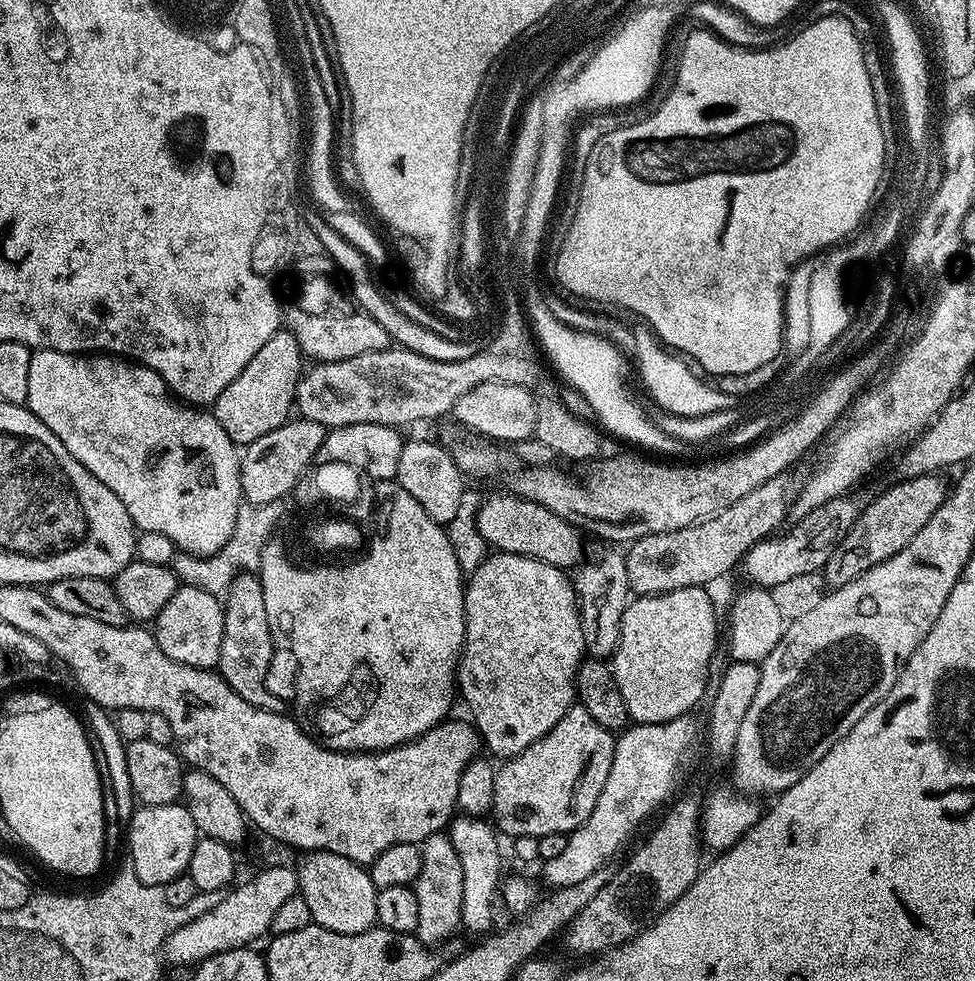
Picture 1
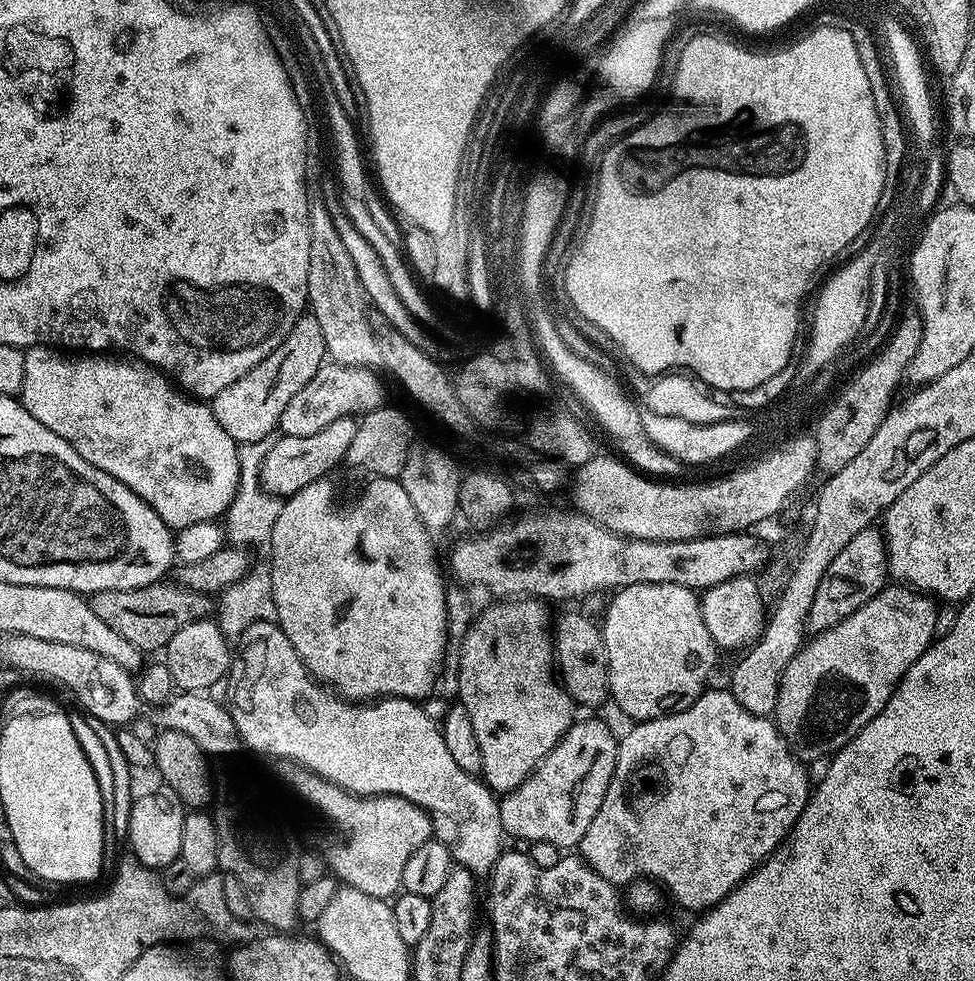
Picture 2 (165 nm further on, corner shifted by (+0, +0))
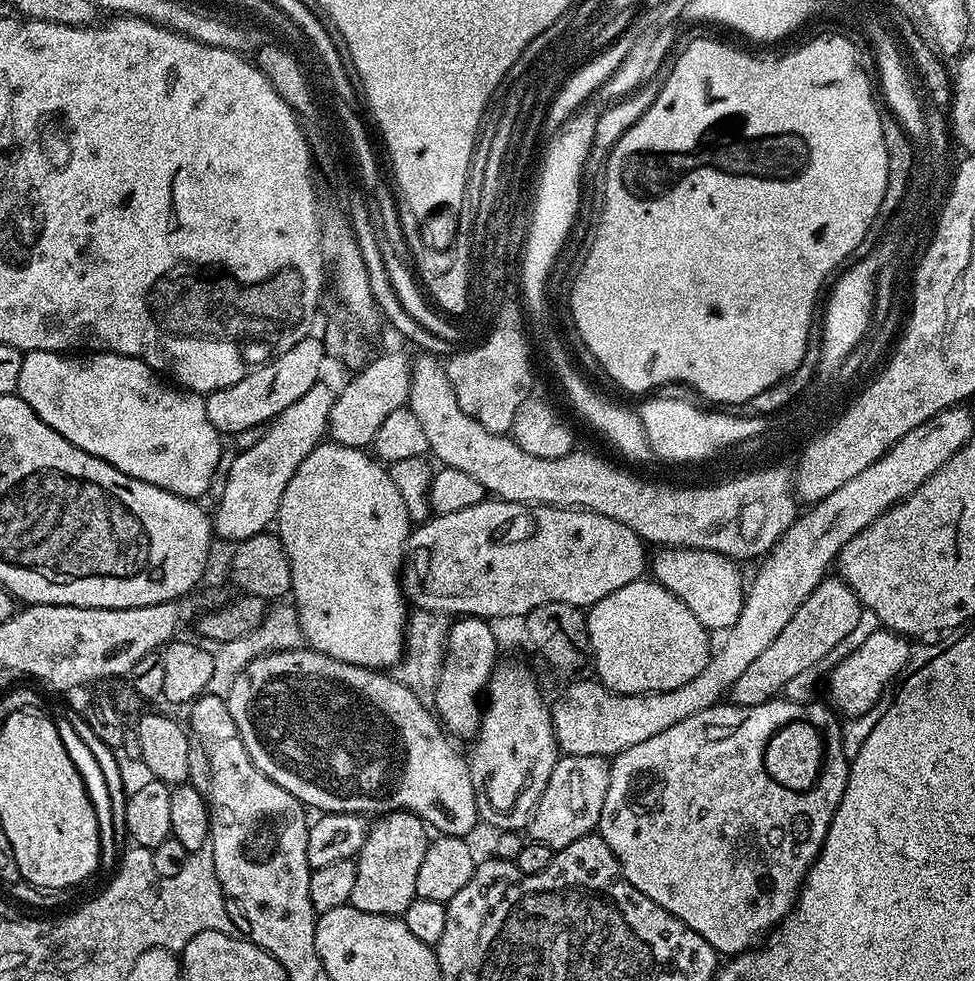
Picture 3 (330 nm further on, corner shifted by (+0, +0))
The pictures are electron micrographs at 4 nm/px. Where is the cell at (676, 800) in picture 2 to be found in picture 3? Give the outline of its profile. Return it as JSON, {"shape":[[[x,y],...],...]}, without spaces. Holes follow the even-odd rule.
{"shape":[[[773,698],[758,706],[721,702],[702,710],[702,714],[694,714],[694,718],[686,718],[686,722],[678,722],[678,726],[670,726],[670,730],[662,730],[662,734],[654,734],[654,738],[646,738],[646,742],[638,742],[638,746],[630,746],[610,760],[606,802],[602,802],[598,835],[604,839],[606,846],[610,846],[624,877],[633,886],[642,890],[646,898],[662,906],[662,910],[690,926],[690,930],[706,938],[717,954],[724,955],[725,952],[728,958],[757,947],[761,937],[781,924],[796,907],[800,885],[822,850],[830,822],[842,802],[848,782],[850,758],[844,752],[841,717],[827,703],[799,704],[796,700],[784,699]]]}

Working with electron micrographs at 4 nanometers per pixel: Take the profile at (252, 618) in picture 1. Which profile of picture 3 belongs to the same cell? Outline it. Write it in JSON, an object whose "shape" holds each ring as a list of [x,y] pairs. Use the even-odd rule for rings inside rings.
{"shape":[[[301,646],[298,648],[287,648],[281,652],[267,652],[264,656],[254,658],[241,672],[234,678],[234,686],[228,689],[226,701],[229,706],[230,715],[234,718],[234,723],[238,726],[238,734],[258,770],[266,774],[282,790],[290,790],[294,798],[298,798],[300,803],[309,809],[317,808],[317,813],[325,812],[358,812],[361,814],[387,814],[390,812],[413,812],[424,821],[429,829],[446,836],[467,837],[468,832],[472,832],[478,825],[476,815],[476,795],[474,794],[474,782],[470,778],[470,766],[468,760],[455,748],[447,732],[444,731],[439,719],[434,715],[433,709],[420,701],[421,697],[417,693],[411,692],[404,685],[403,679],[396,680],[392,674],[385,674],[380,670],[370,668],[359,668],[353,664],[347,664],[341,660],[330,658],[321,652],[315,652],[313,648]]]}

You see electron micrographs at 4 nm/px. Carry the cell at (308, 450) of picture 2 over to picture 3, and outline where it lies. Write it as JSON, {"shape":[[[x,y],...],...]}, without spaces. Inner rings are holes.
{"shape":[[[384,352],[377,360],[369,359],[356,376],[332,402],[327,435],[331,443],[347,448],[367,449],[378,434],[378,426],[386,422],[386,414],[405,407],[410,394],[413,361],[404,352]]]}

